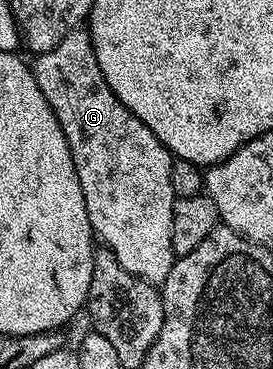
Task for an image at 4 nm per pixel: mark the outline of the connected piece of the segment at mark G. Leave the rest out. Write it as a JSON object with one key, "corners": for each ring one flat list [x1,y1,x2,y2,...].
{"corners":[[78,29,67,33,55,49,37,55,32,60,33,76,43,89,43,97,47,97,47,105,55,113,63,133,67,137,67,145,71,149,71,157,75,161,75,169,79,173,79,185,83,185,83,201,87,205,87,217,93,226,93,234,101,239,104,246,135,277,145,283,164,284,167,273,173,268,173,246,171,245,171,217,173,216,173,200,171,189,171,165,174,156,135,113,131,113,115,97,111,85,103,77,103,69,99,69,99,61,95,57,93,39,88,30]]}

